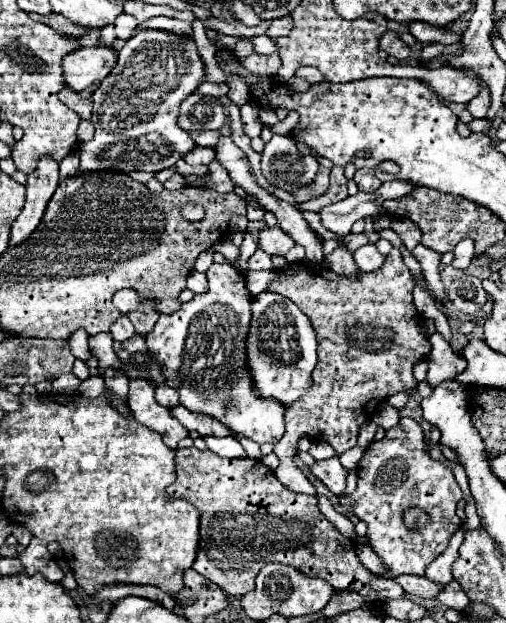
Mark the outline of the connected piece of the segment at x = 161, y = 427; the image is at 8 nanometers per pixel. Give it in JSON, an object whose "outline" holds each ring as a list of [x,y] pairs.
{"outline":[[[135,378],[129,380],[129,396],[127,396],[127,406],[131,408],[135,420],[163,436],[163,442],[167,448],[175,450],[177,442],[181,438],[187,438],[189,432],[185,426],[181,426],[179,420],[169,416],[169,410],[159,406],[155,402],[155,388],[147,380]]]}

